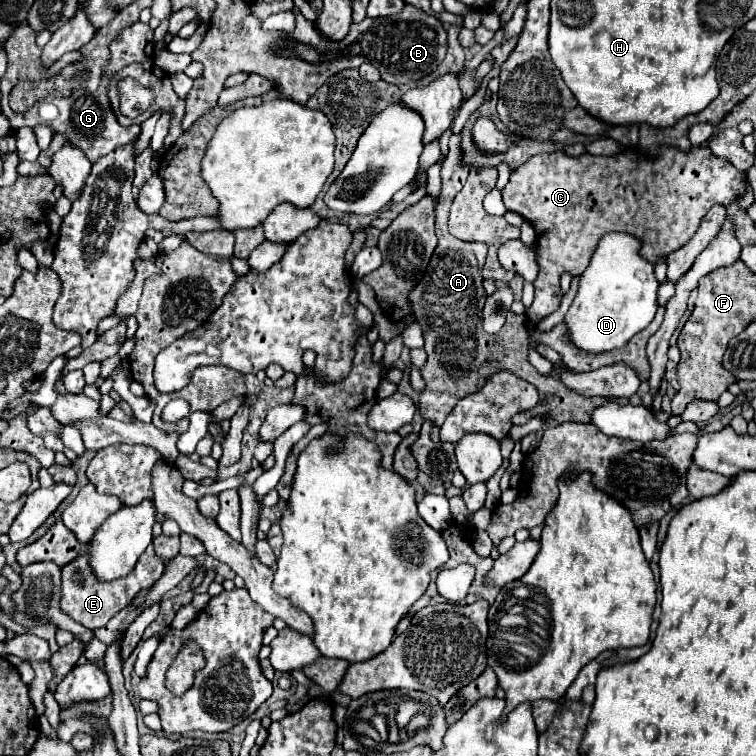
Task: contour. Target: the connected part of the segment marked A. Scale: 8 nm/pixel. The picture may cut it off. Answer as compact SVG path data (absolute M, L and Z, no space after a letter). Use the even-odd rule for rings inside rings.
M453 134L449 138L449 154L441 168L443 188L439 198L435 200L435 234L439 244L433 252L433 258L425 270L421 282L409 292L409 306L423 328L425 336L425 352L427 364L421 368L425 390L419 394L419 410L423 418L435 420L437 426L445 420L445 416L453 410L453 406L465 396L479 392L487 378L499 370L511 370L517 376L525 376L539 390L539 406L547 406L547 410L537 410L537 414L547 414L547 426L557 426L565 420L573 422L591 422L589 414L605 398L587 398L577 392L567 390L559 380L551 376L539 374L527 360L527 318L523 314L509 312L507 322L499 334L487 334L481 328L481 302L479 292L483 286L483 264L487 258L487 246L479 242L463 242L453 238L447 232L449 208L455 194L463 188L469 176L467 164L463 162L461 150L461 134ZM427 322L445 322L443 326L433 326Z

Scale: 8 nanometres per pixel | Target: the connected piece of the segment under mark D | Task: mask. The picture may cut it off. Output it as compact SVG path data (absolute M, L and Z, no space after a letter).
M609 232L599 240L599 246L581 274L579 292L565 316L569 338L577 348L587 352L607 352L627 344L643 330L657 312L657 290L653 264L641 256L643 242L633 234Z

